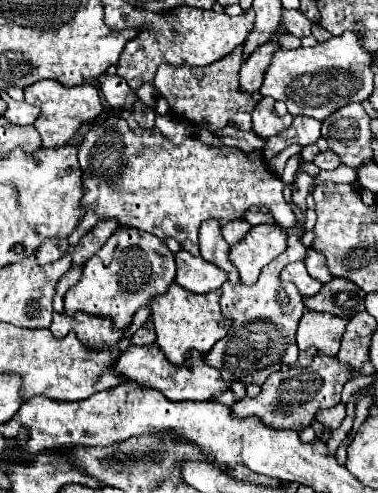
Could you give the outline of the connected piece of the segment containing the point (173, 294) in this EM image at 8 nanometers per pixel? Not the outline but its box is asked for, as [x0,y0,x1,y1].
[151,283,231,361]

